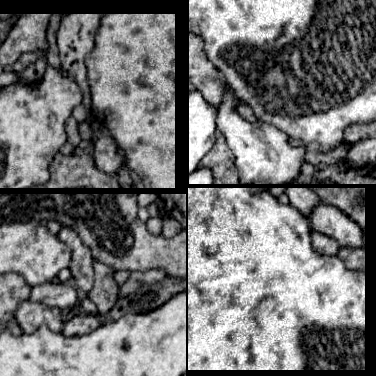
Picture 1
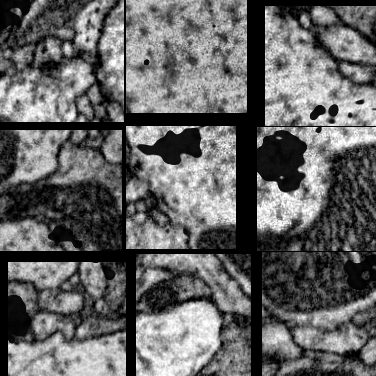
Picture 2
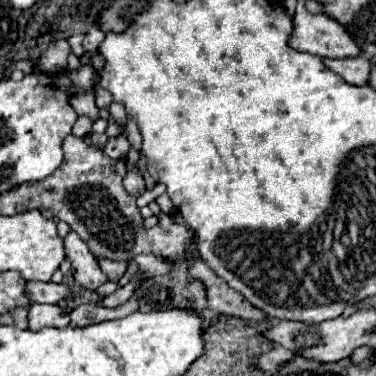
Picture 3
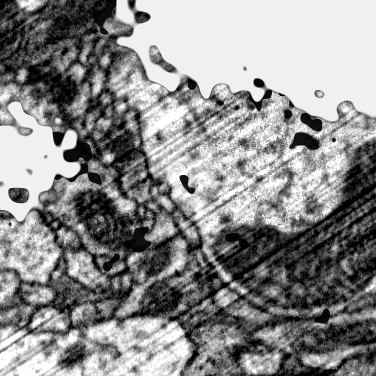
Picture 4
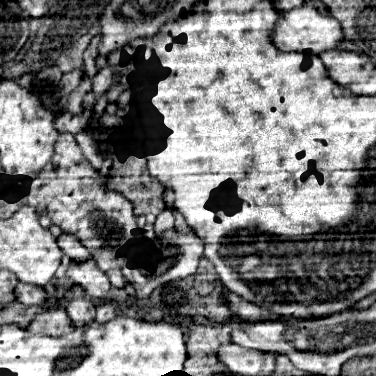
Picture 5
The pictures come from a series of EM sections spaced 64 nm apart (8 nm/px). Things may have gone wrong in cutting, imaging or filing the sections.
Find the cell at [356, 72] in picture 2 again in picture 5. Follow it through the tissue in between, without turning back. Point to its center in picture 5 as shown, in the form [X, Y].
[353, 71]

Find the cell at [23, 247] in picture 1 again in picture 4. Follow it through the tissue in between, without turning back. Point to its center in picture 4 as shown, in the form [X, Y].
[25, 244]

